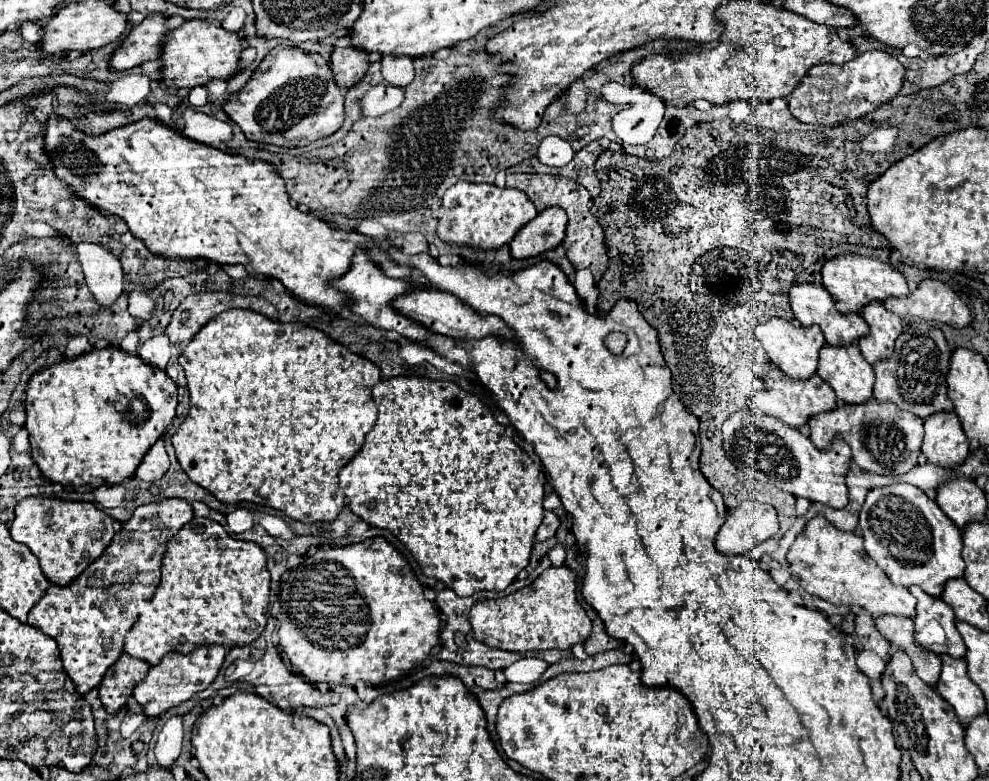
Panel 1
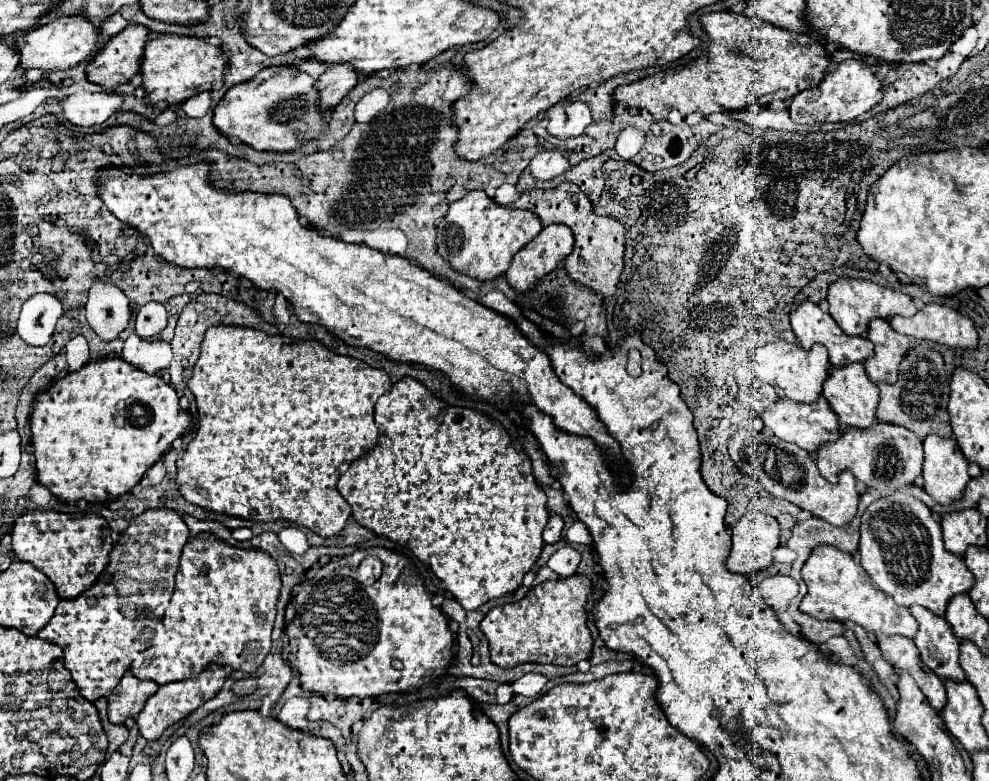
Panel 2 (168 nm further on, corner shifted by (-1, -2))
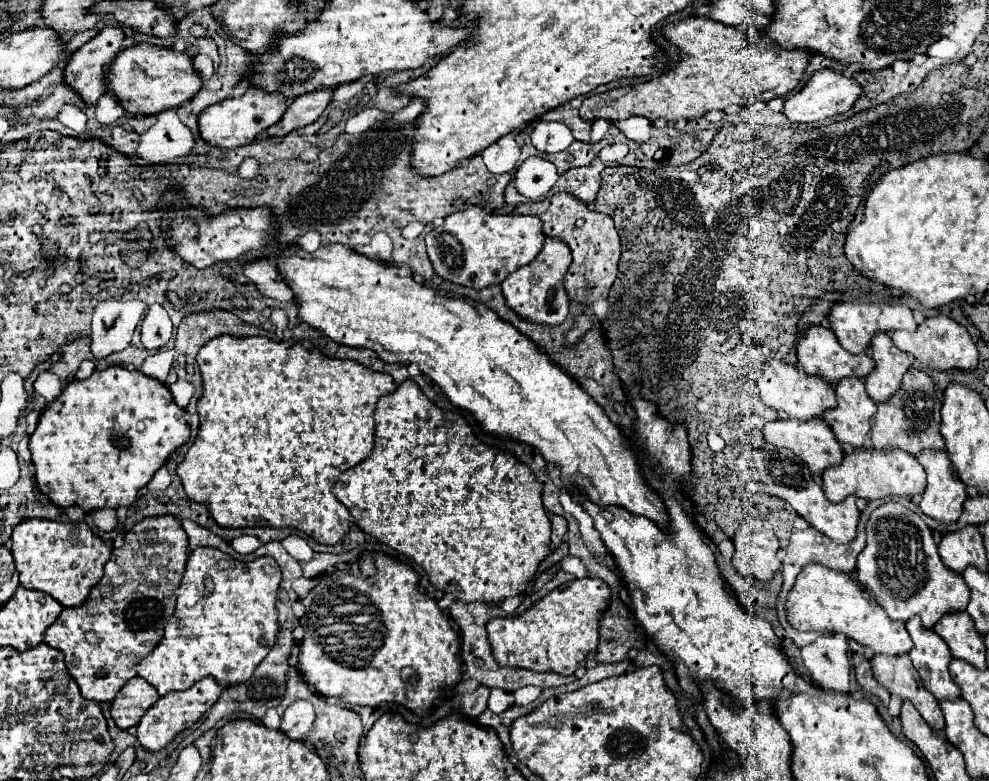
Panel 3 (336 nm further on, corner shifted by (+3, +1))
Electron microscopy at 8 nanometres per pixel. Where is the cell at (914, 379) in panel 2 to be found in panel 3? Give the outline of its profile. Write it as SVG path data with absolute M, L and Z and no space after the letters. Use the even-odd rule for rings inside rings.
M911 368L903 376L903 384L891 396L891 400L877 404L877 412L873 416L873 428L871 428L873 448L897 446L915 456L925 448L945 450L943 436L939 434L939 424L941 424L939 408L941 408L941 402L937 400L937 386L933 378L925 374L921 368Z

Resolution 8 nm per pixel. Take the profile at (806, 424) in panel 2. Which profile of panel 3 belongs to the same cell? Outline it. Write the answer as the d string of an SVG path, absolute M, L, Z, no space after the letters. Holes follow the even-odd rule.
M793 418L773 420L773 422L765 424L763 436L765 436L765 440L771 442L773 446L791 448L815 474L821 474L825 468L835 466L835 464L839 464L839 462L843 460L841 444L835 440L831 428L829 428L821 418L813 418L813 420L807 420L807 422L793 420Z

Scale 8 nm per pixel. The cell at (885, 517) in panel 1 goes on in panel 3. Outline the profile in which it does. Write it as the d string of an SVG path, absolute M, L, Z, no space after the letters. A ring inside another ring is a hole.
M883 502L871 512L865 532L867 544L863 552L857 556L857 580L883 606L891 620L909 620L917 614L921 616L925 628L933 628L943 614L951 610L965 610L969 600L969 586L965 584L963 576L959 576L959 572L951 572L951 568L945 568L945 564L939 558L933 534L917 512L905 508L901 502Z

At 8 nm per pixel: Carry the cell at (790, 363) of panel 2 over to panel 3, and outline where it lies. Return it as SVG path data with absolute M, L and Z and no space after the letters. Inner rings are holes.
M769 358L763 362L761 366L761 378L757 380L757 388L759 388L759 396L761 400L775 408L777 412L797 418L797 420L811 420L821 416L827 408L833 408L835 402L835 392L833 386L823 378L823 376L811 376L803 370L799 370L793 364L787 364L783 360L777 358Z

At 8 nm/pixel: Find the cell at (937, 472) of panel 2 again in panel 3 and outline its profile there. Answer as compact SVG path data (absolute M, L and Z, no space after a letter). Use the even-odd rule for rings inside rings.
M923 450L917 460L927 472L927 486L919 502L921 512L941 522L955 522L967 500L967 486L959 480L947 452Z

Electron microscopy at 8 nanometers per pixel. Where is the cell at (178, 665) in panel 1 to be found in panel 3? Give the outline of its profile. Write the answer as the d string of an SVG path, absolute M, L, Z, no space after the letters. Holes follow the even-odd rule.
M207 676L199 682L195 682L191 688L187 690L175 690L175 692L169 692L165 696L161 696L141 718L139 726L137 726L137 740L139 744L145 748L145 750L151 750L151 752L157 752L161 750L167 742L173 740L175 734L179 734L183 728L189 728L193 722L197 722L219 698L221 694L221 684L217 684L215 678Z

